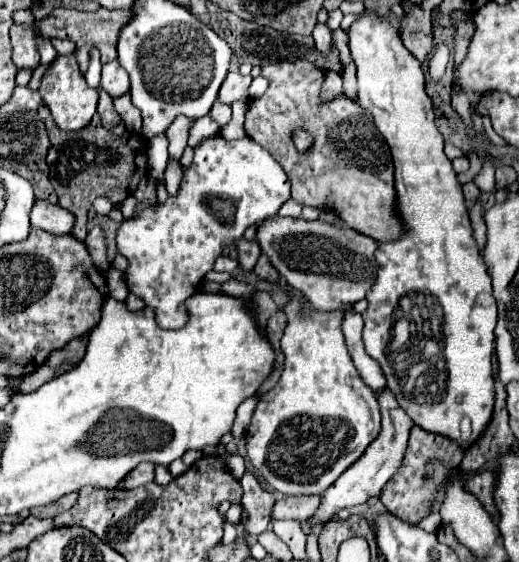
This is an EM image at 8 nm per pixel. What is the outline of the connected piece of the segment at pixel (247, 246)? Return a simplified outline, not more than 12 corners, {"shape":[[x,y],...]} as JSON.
{"shape":[[238,238],[238,264],[252,272],[260,246],[256,240]]}

